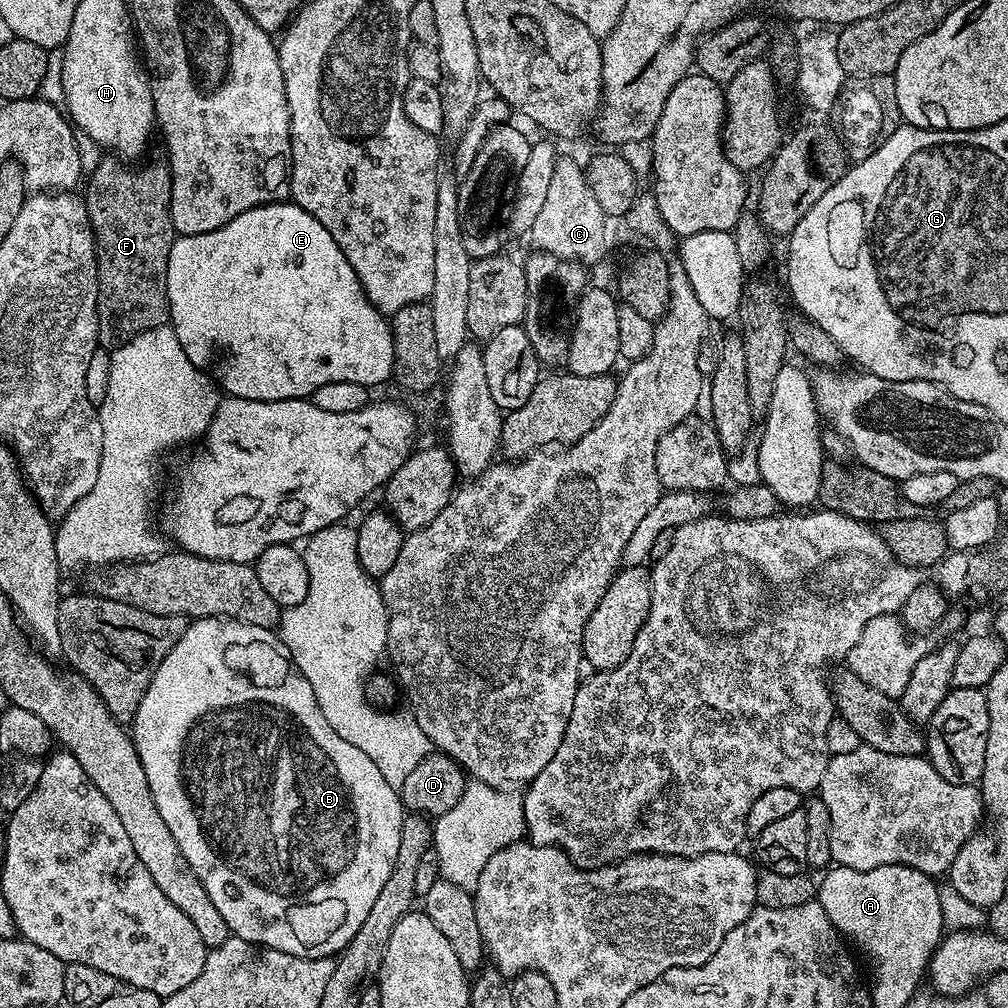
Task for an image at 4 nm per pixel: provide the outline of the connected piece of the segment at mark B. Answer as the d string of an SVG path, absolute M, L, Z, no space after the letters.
M202 616L193 619L152 675L136 717L132 719L130 735L136 743L142 770L146 770L146 782L150 782L150 794L154 794L158 814L162 814L170 834L174 834L182 858L190 862L194 874L198 874L198 882L202 882L206 894L210 894L210 902L214 902L218 914L226 918L229 933L262 948L283 950L298 958L335 957L343 952L350 938L358 934L362 922L366 922L374 898L390 878L392 860L398 858L402 801L399 791L382 778L367 756L362 756L357 748L350 746L350 742L329 731L310 686L293 664L279 635L273 629L243 624L241 620L231 618Z

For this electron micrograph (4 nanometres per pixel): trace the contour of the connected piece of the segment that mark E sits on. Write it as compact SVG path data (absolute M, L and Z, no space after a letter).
M281 202L263 204L254 210L246 210L246 214L238 214L226 226L218 226L218 230L210 230L202 234L189 236L177 235L168 255L168 318L174 334L178 334L178 342L182 342L182 350L186 350L186 358L194 362L198 370L202 370L228 396L250 398L251 400L302 400L311 398L318 386L327 386L329 382L358 382L368 389L375 389L375 384L384 384L393 379L394 338L389 317L378 311L366 298L366 290L362 290L362 282L358 282L358 274L354 274L354 266L342 254L338 242L330 238L330 230L297 204Z

